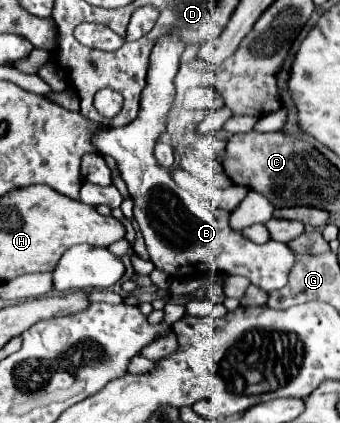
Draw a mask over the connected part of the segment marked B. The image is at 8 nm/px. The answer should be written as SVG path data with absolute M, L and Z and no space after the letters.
M165 35L163 39L159 39L151 53L147 87L143 91L139 117L133 123L119 129L95 131L91 141L95 143L101 155L115 157L119 171L129 187L129 195L135 199L133 217L139 223L141 235L149 251L149 261L155 265L155 269L161 269L163 273L175 279L181 275L181 267L207 263L221 273L243 275L267 293L281 289L287 283L287 275L295 263L291 249L277 241L257 245L245 239L241 233L231 231L229 211L219 209L209 201L195 199L189 191L181 189L171 179L169 169L157 165L157 159L153 155L155 143L161 137L161 133L173 131L173 125L165 125L165 117L177 101L173 79L177 75L179 57L183 49L183 43L175 35Z

